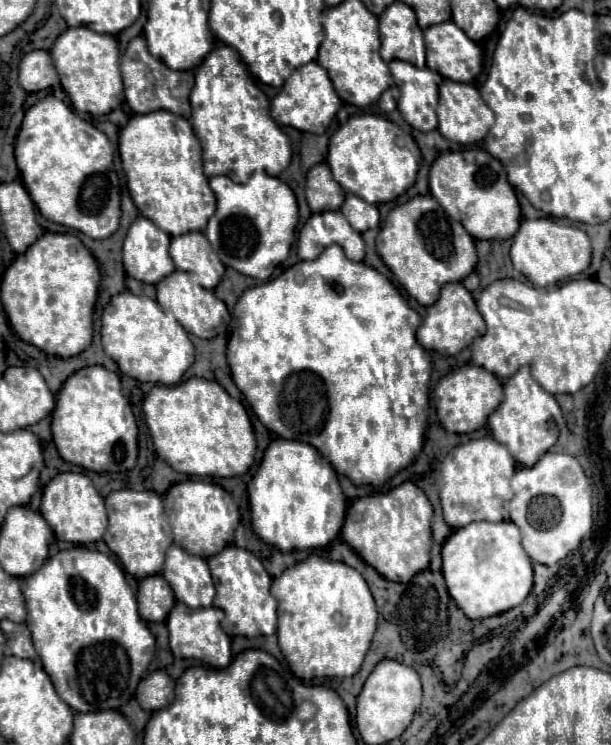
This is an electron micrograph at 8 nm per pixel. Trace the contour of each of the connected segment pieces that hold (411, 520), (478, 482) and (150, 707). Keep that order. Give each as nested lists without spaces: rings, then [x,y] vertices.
[[[405,481],[387,493],[375,493],[351,501],[341,537],[385,579],[407,583],[415,573],[429,567],[429,551],[433,543],[431,517],[433,507],[427,495],[415,483]]]
[[[493,437],[471,439],[463,445],[453,447],[441,463],[441,479],[439,479],[439,497],[441,497],[445,521],[453,529],[459,529],[459,527],[465,527],[473,521],[503,521],[503,519],[507,519],[507,507],[505,505],[513,497],[513,491],[509,485],[513,471],[515,471],[515,459],[509,455],[507,447],[501,445],[499,441],[495,441]]]
[[[153,671],[139,681],[139,689],[135,691],[137,703],[145,711],[157,711],[167,707],[175,699],[175,681],[165,671]]]

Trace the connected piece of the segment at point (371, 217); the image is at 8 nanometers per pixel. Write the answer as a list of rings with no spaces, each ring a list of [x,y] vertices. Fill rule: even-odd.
[[[351,193],[347,195],[347,199],[339,211],[347,217],[349,225],[359,233],[377,228],[380,224],[378,206],[369,204],[367,201],[363,201],[361,197],[355,197]]]

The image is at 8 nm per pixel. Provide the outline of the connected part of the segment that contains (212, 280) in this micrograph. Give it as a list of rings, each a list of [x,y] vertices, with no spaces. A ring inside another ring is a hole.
[[[199,231],[173,237],[169,253],[175,261],[175,267],[193,273],[199,285],[203,285],[205,289],[213,289],[225,273],[225,265],[211,249],[207,237]]]

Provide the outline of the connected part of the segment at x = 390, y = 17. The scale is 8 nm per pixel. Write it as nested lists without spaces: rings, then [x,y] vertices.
[[[403,1],[391,3],[378,17],[381,33],[381,57],[385,63],[393,59],[409,61],[417,67],[426,66],[423,30],[419,29],[415,13]]]

